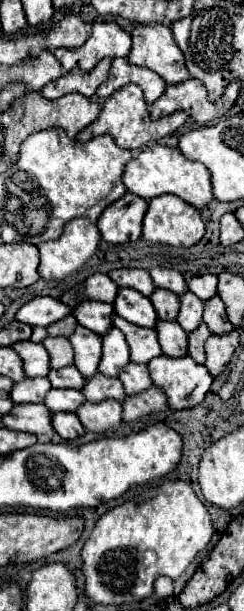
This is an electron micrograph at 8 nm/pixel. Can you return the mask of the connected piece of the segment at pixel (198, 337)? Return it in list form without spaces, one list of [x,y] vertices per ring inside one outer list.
[[[202,323],[200,327],[198,327],[198,331],[194,331],[194,335],[190,335],[190,339],[188,339],[188,343],[190,343],[190,357],[198,363],[198,365],[202,365],[204,361],[206,361],[206,355],[204,355],[204,343],[206,343],[206,339],[210,337],[212,333],[210,333],[210,329],[206,327],[206,323]]]

